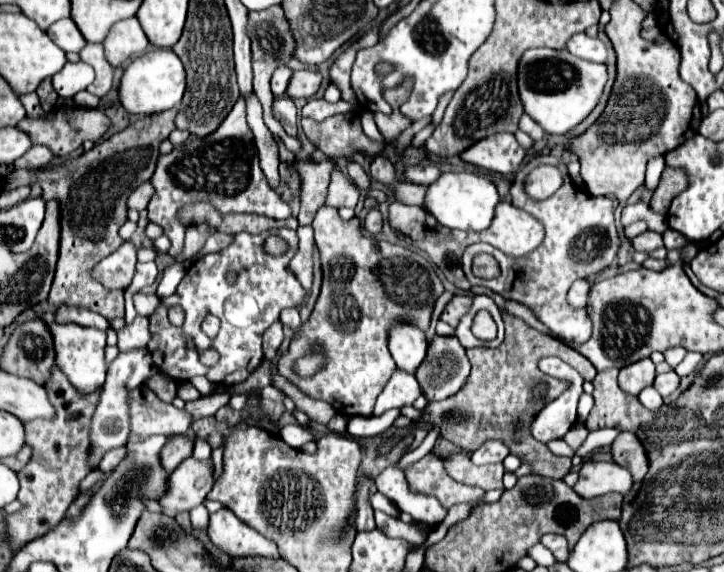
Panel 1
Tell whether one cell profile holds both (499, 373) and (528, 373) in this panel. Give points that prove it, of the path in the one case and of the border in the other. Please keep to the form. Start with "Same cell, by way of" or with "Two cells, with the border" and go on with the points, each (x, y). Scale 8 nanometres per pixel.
Same cell, by way of (514, 372)

